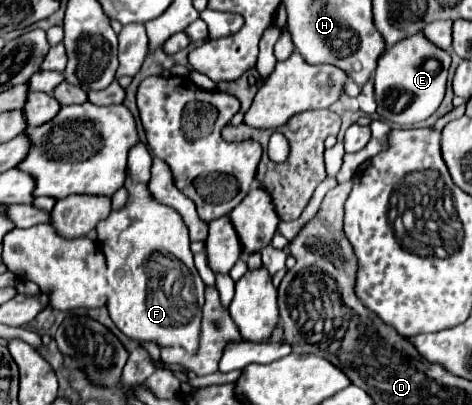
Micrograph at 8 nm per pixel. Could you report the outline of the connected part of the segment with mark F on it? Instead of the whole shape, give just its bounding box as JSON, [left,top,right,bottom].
[98,141,204,351]

